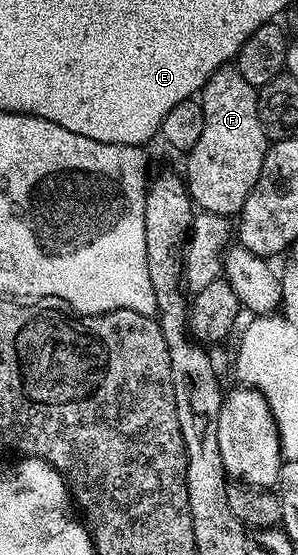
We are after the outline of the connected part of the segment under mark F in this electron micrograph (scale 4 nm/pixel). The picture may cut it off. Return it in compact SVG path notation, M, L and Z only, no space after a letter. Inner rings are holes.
M229 64L214 71L198 95L204 123L198 144L186 154L186 181L188 195L203 213L239 215L246 204L246 196L250 196L254 184L258 184L270 139L258 116L257 93L257 87L242 80L235 65Z

